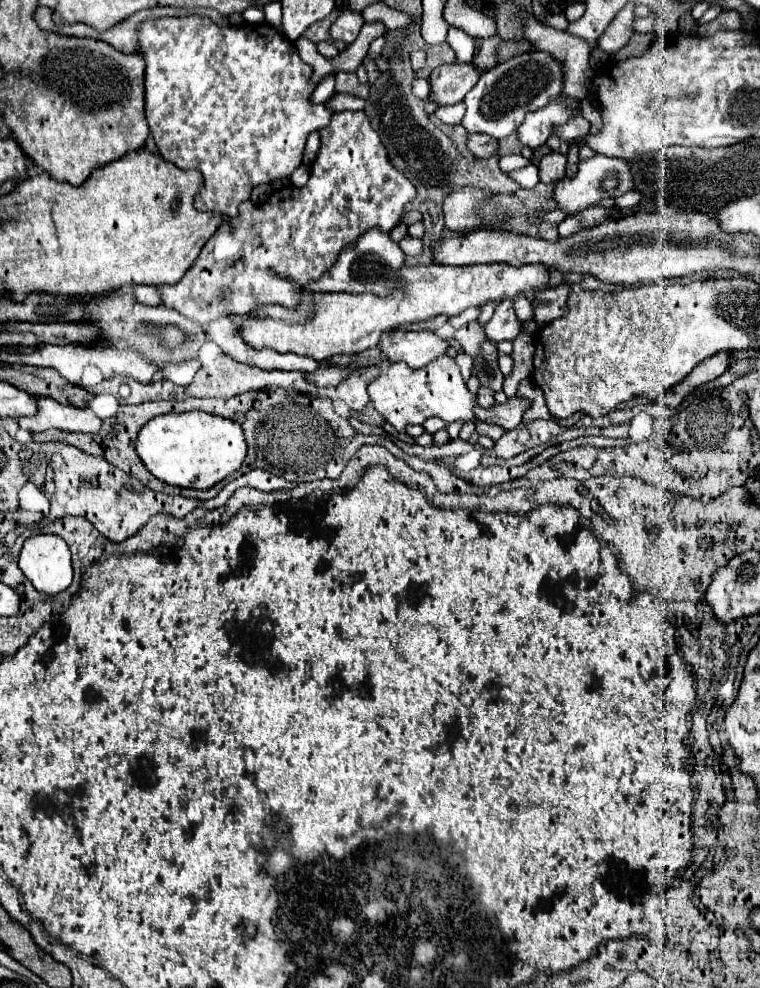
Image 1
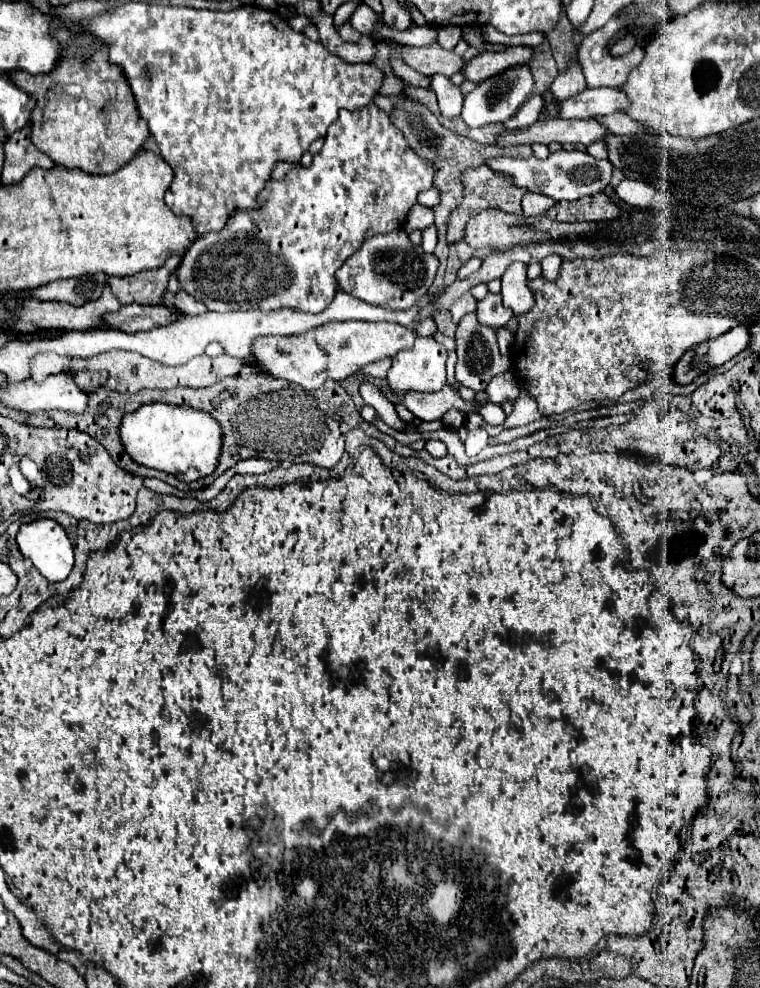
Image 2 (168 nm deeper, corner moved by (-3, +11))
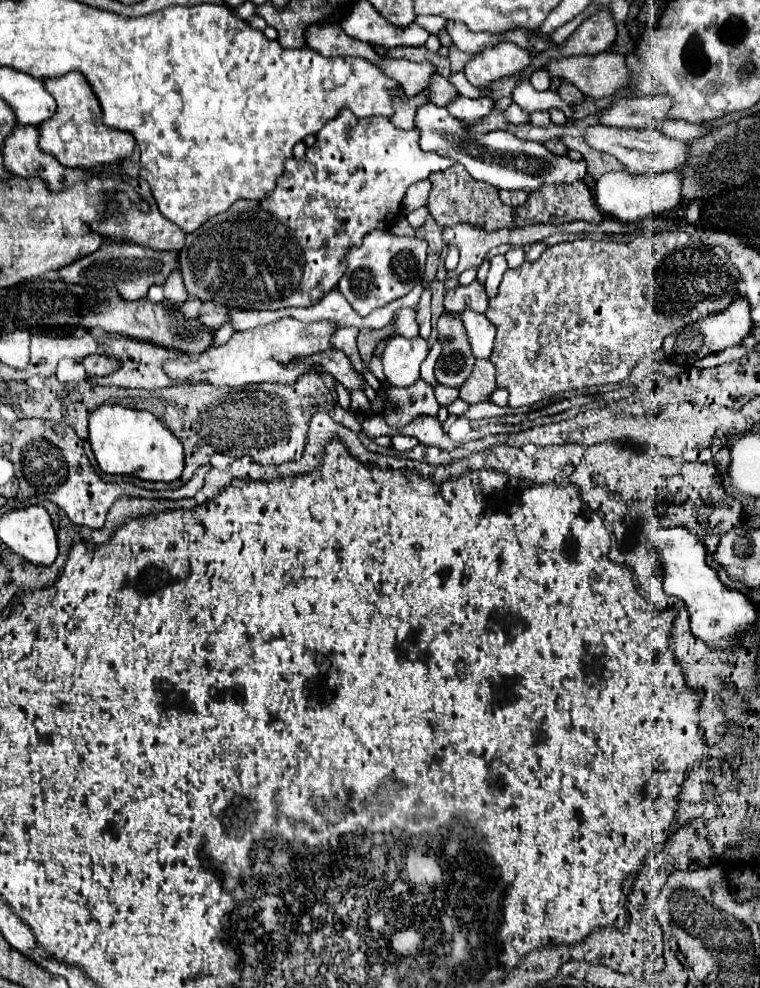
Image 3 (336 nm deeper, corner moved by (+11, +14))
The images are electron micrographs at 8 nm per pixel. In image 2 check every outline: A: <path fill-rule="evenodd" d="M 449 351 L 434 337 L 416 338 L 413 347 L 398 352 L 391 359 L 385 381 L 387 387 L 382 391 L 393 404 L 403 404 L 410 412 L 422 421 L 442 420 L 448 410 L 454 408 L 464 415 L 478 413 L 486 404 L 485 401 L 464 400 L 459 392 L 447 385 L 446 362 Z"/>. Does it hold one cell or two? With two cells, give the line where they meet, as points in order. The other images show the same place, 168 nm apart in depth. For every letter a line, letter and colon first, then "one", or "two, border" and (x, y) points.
A: two, border (446, 386), (432, 393), (408, 391), (399, 398), (386, 388)

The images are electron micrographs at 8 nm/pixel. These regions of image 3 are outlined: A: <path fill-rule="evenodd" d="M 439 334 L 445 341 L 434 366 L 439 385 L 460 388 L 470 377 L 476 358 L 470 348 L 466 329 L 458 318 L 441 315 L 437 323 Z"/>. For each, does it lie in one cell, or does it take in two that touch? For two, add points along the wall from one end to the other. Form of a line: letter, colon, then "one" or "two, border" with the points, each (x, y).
A: one

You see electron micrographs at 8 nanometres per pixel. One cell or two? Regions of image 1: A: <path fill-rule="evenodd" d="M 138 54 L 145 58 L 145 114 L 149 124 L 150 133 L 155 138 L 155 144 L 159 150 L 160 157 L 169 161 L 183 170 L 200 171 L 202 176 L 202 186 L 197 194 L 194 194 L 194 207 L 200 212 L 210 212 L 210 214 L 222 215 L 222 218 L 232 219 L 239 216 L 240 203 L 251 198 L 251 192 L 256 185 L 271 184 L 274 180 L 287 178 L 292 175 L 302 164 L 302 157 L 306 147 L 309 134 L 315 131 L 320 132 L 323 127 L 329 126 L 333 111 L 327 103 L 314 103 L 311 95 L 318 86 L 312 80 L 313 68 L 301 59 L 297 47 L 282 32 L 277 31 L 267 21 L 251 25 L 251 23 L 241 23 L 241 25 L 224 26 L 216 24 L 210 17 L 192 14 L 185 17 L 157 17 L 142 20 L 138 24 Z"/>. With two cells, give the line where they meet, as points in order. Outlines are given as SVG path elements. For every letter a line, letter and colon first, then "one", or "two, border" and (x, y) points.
A: one

